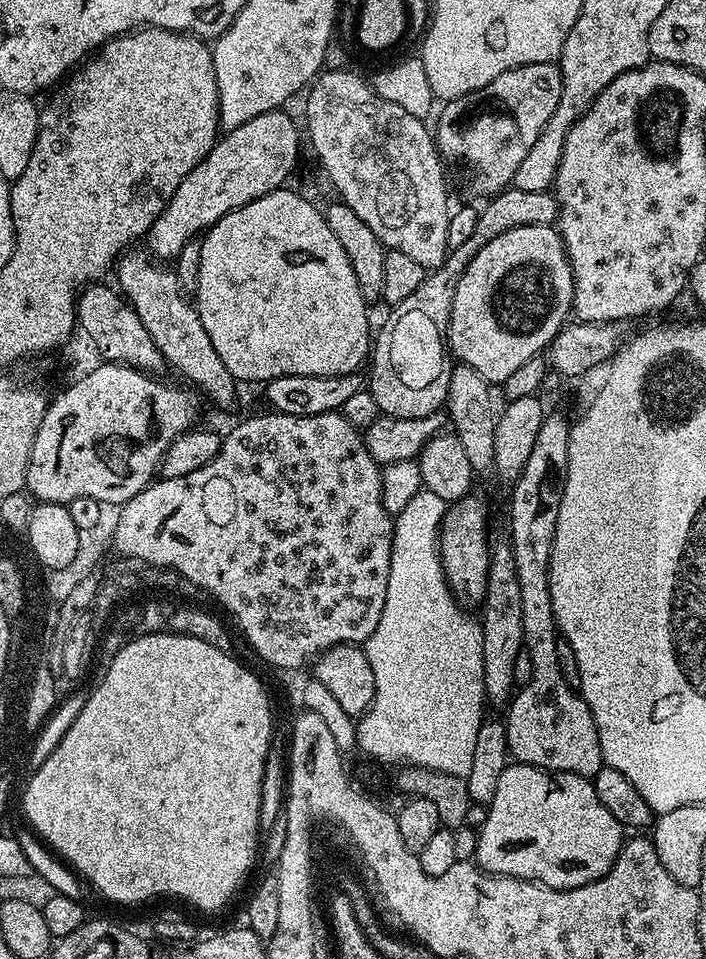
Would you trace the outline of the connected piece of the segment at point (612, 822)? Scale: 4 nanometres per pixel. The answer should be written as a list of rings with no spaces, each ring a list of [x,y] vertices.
[[[509,763],[508,768],[502,770],[502,778],[498,778],[498,790],[494,793],[491,804],[487,805],[486,812],[488,812],[488,817],[485,818],[484,825],[480,828],[480,837],[476,840],[475,863],[483,871],[491,872],[494,876],[513,876],[519,880],[532,880],[534,883],[544,884],[548,888],[577,888],[602,878],[614,866],[620,849],[626,843],[624,825],[618,822],[618,818],[614,818],[614,814],[610,814],[610,810],[606,810],[606,806],[602,806],[602,801],[598,799],[591,779],[569,772],[546,772],[542,768],[535,768],[529,764]]]

